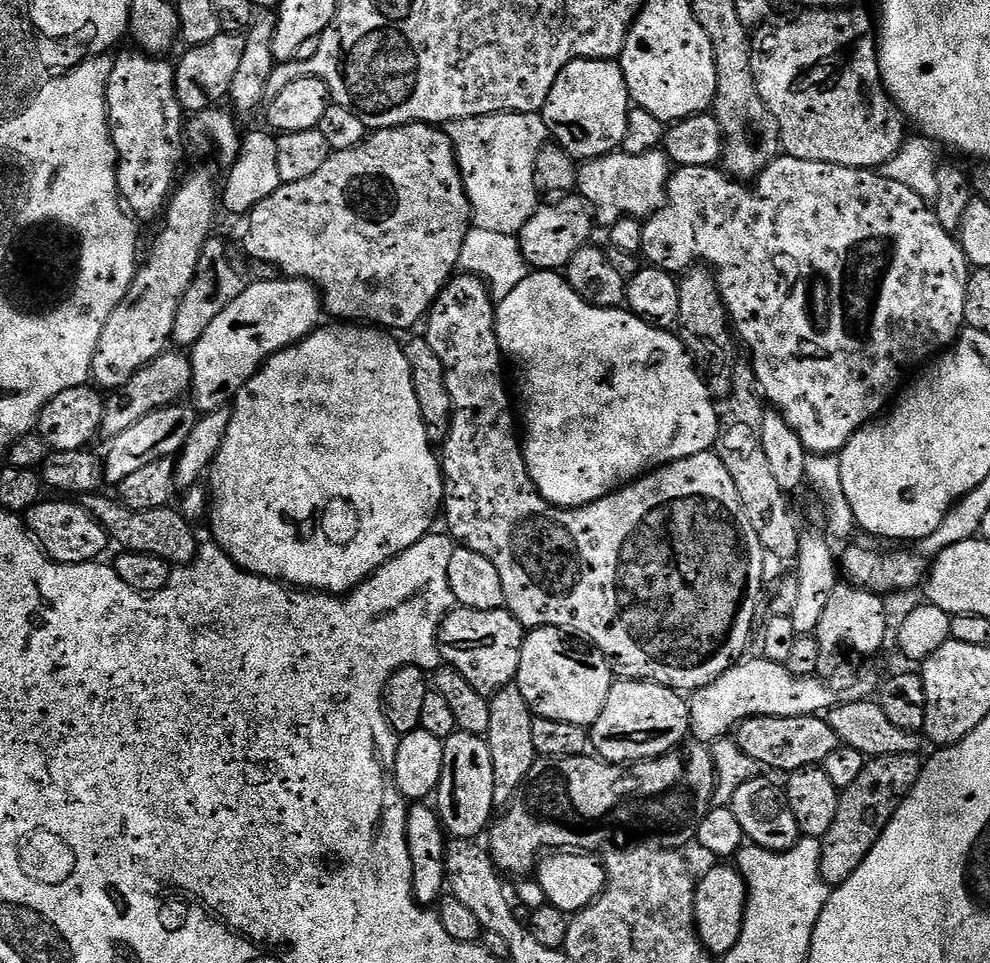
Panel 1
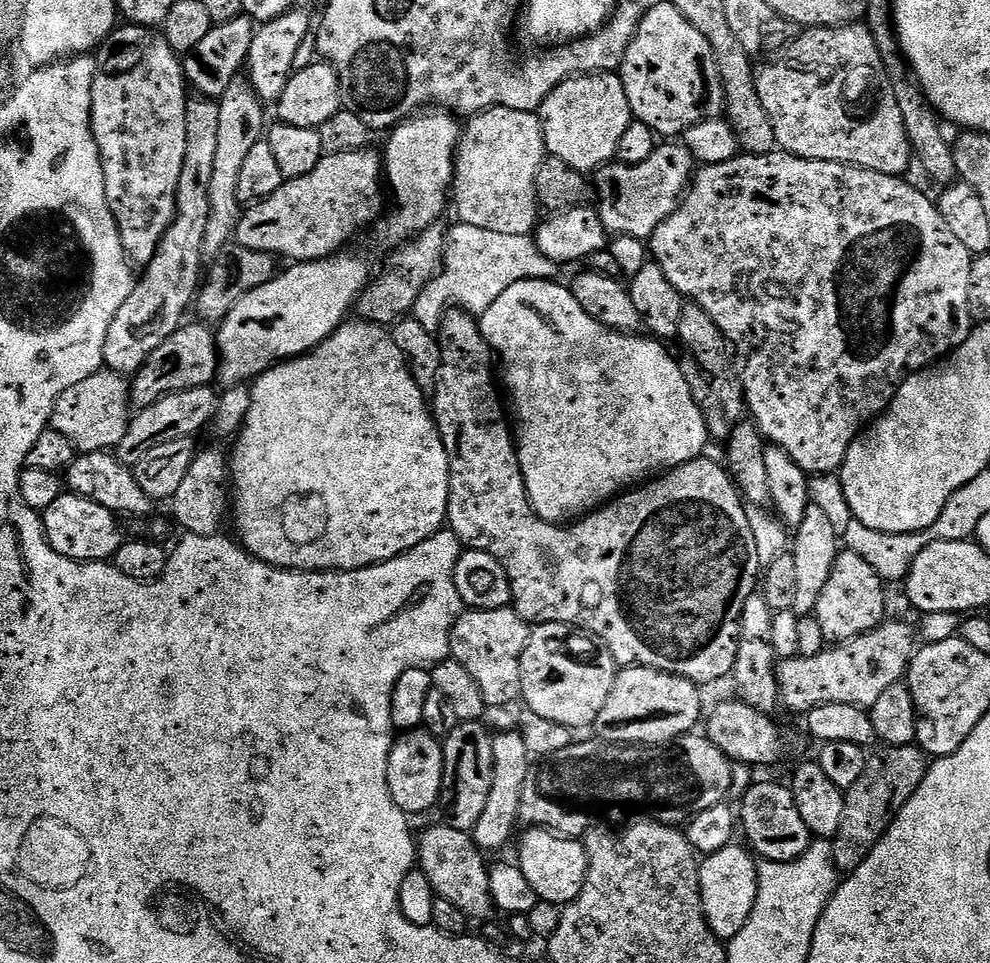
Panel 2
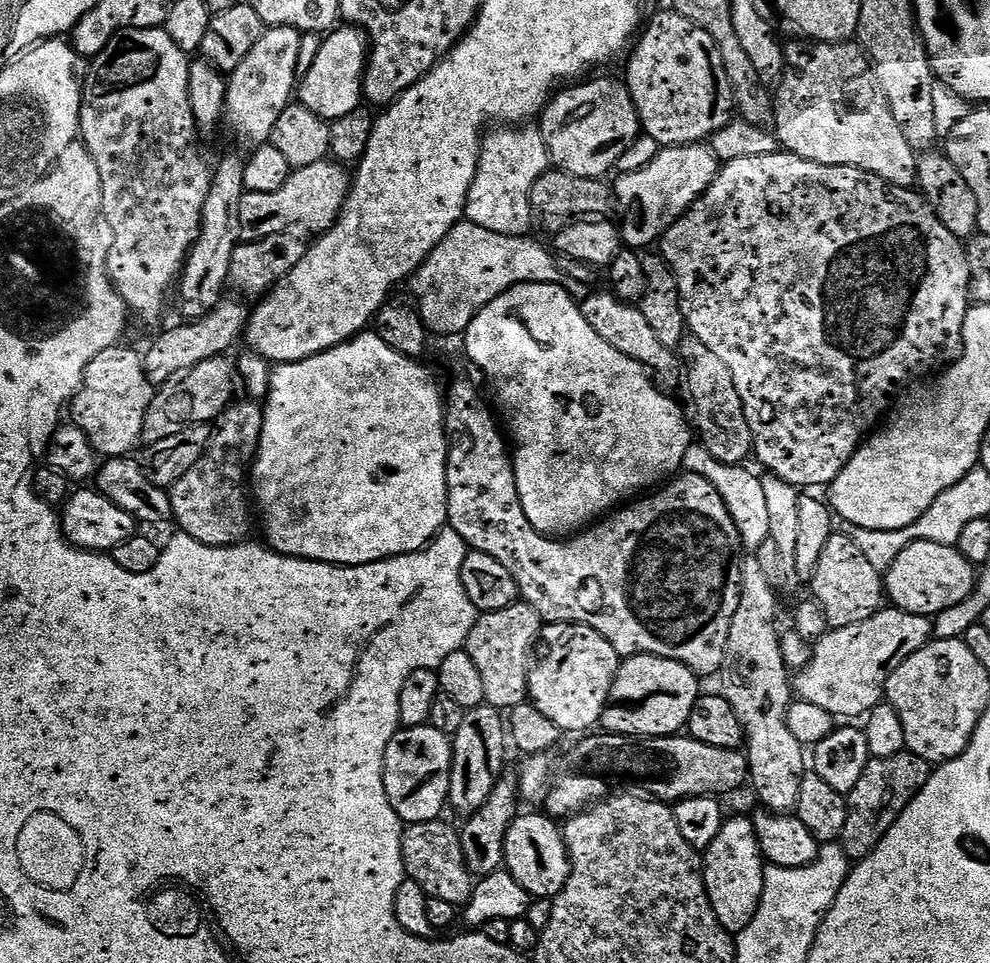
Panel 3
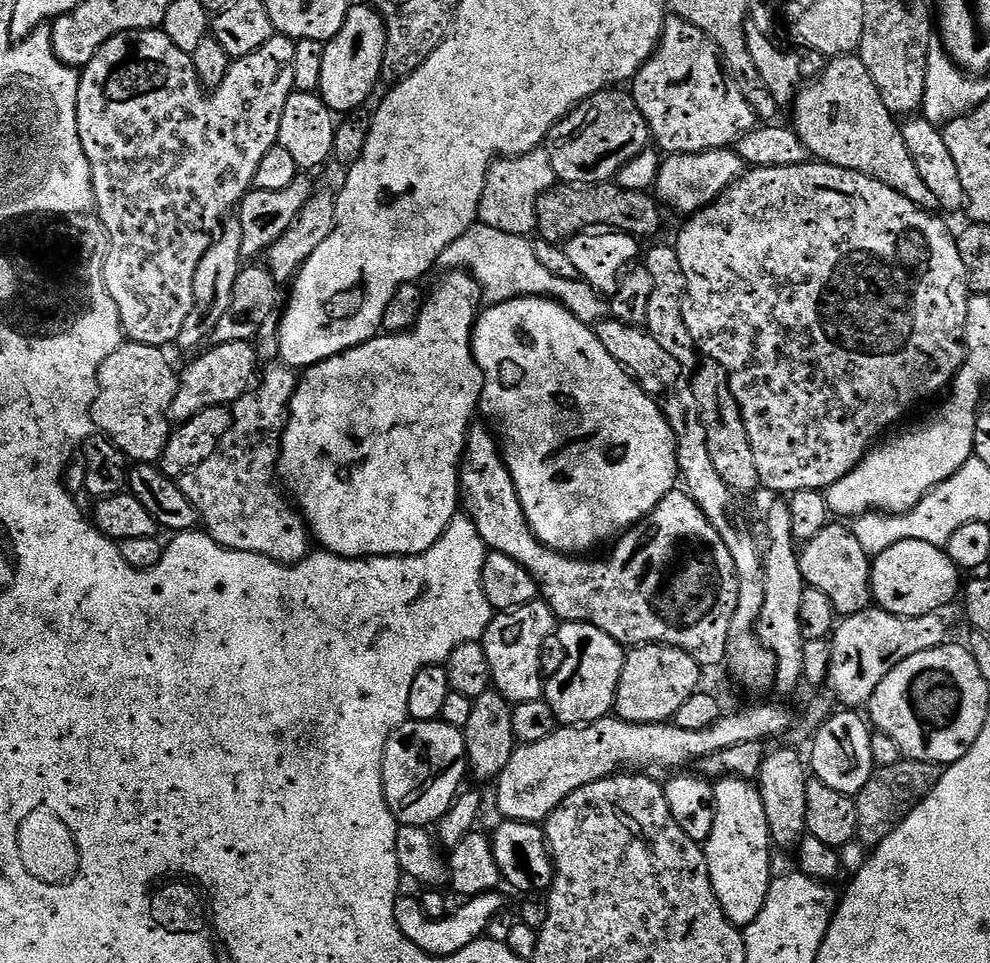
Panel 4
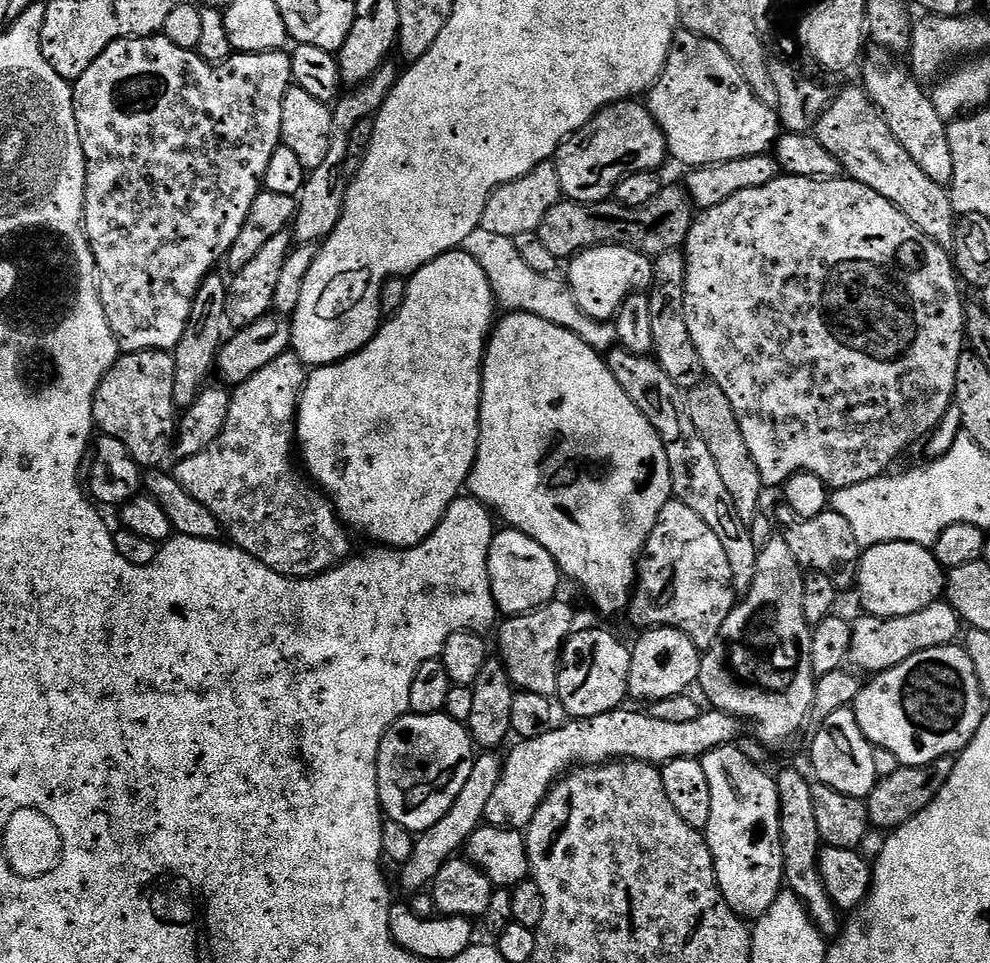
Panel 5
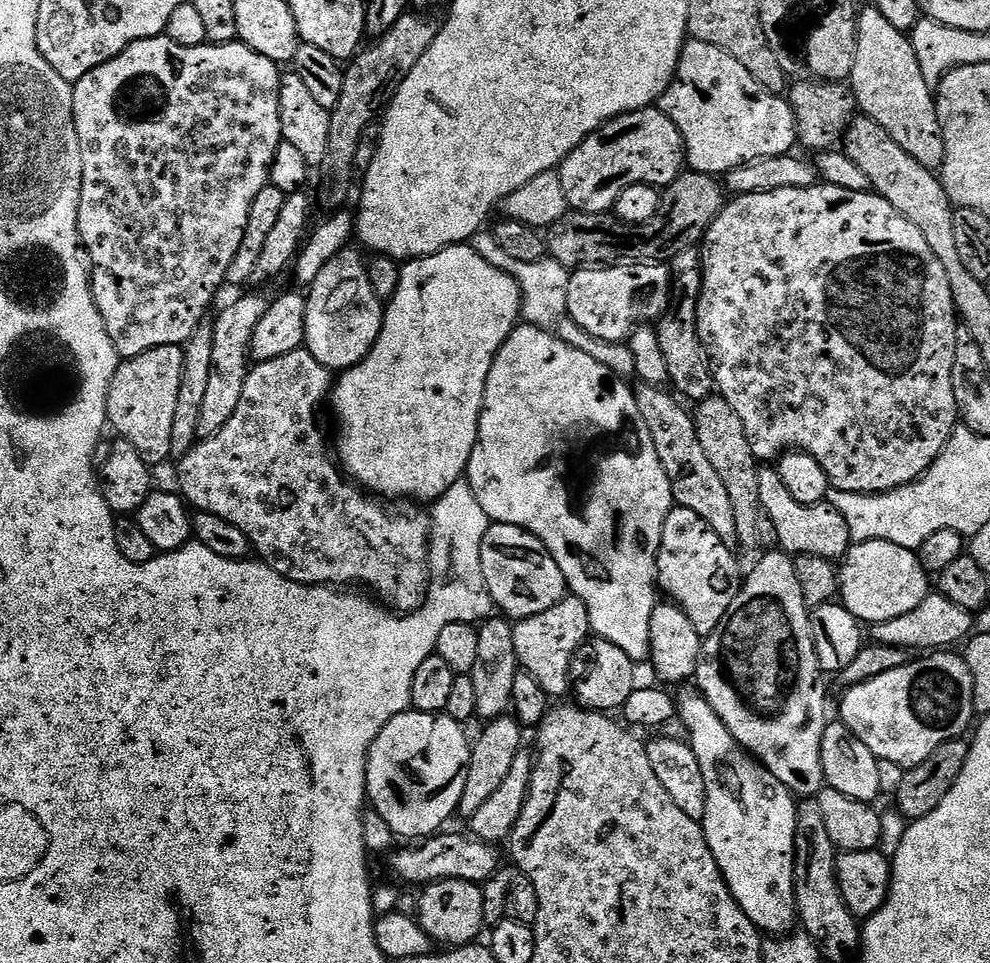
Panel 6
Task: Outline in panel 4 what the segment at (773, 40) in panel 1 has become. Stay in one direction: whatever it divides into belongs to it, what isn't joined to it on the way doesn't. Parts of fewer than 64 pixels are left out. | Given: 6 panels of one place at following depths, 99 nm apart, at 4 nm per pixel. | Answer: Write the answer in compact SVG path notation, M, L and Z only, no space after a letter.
M859 55L837 56L825 64L828 65L824 73L809 88L808 85L801 87L790 109L791 123L809 155L817 161L866 174L898 190L898 194L910 198L910 202L922 209L939 209L938 198L930 194L930 186L922 182L914 158L906 150L897 117L883 104L882 94Z

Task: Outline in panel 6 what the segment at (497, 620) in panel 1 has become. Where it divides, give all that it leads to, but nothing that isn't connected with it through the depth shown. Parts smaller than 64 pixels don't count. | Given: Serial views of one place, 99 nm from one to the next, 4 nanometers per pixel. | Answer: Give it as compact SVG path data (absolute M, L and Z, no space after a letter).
M565 595L550 610L542 610L542 614L534 614L525 620L515 621L514 654L518 654L521 669L542 686L542 690L550 698L569 695L572 659L574 654L589 639L592 627L590 614L586 614L586 606L574 595Z

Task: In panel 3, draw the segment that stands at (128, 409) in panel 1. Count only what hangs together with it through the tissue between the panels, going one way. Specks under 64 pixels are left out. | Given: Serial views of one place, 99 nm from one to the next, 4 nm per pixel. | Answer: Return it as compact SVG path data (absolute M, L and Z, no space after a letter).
M221 299L220 305L201 320L181 323L181 328L164 332L143 353L144 365L154 386L163 386L174 378L174 374L188 372L198 362L206 362L215 356L225 355L236 344L236 339L245 335L250 308L240 300Z

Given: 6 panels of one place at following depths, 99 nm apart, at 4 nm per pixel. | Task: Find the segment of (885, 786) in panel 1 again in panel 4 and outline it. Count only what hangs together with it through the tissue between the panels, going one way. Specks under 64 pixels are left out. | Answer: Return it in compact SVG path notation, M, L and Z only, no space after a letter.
M907 758L900 759L894 766L876 768L866 786L862 786L860 793L854 797L858 810L856 840L868 850L882 843L928 797L930 790L934 790L941 771L939 764Z

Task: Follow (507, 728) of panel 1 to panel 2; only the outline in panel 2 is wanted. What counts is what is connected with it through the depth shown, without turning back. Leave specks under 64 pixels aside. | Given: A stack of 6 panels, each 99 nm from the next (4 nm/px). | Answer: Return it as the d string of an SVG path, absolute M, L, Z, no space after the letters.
M519 730L512 732L496 732L492 737L494 746L494 782L490 786L490 798L486 802L486 810L482 810L482 818L478 818L478 826L471 830L480 851L485 854L504 848L517 835L516 828L520 824L520 807L522 806L522 786L526 786L526 774L530 767L530 757L526 750L526 742L522 740Z

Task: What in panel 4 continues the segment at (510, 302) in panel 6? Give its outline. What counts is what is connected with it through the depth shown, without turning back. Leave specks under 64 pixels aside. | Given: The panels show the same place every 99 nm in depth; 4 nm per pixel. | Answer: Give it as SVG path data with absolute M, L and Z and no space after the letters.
M445 271L440 281L432 288L432 293L427 293L424 305L420 311L420 317L416 326L409 332L398 332L395 334L377 334L372 339L367 340L365 344L354 346L350 350L346 350L342 354L330 357L329 360L323 360L312 365L299 377L296 385L296 393L292 395L292 402L288 405L286 423L284 426L284 435L280 437L280 463L278 465L278 476L282 481L283 487L286 489L287 495L294 501L295 507L304 518L304 523L308 526L311 539L316 540L321 549L326 552L333 552L336 556L351 556L353 558L367 558L369 556L420 556L426 550L430 550L434 546L434 542L438 542L438 538L442 538L442 534L446 530L446 526L450 526L452 519L458 514L458 505L460 504L460 459L464 456L464 443L468 437L468 430L474 423L474 417L477 415L480 407L480 395L484 389L484 375L478 366L478 362L472 353L472 330L476 327L476 318L482 311L481 286L479 282L468 271Z

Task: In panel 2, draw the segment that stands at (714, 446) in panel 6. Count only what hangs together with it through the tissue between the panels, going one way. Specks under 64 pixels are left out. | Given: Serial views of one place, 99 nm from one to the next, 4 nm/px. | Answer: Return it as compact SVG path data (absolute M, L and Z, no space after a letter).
M689 303L682 310L678 330L680 331L679 343L684 343L685 350L692 355L692 360L700 371L700 380L691 381L692 397L696 399L696 405L702 410L709 437L716 442L727 441L728 435L746 416L744 385L738 375L737 365L734 363L733 345L729 344L722 330L718 330L710 314L706 314L706 310L693 303Z

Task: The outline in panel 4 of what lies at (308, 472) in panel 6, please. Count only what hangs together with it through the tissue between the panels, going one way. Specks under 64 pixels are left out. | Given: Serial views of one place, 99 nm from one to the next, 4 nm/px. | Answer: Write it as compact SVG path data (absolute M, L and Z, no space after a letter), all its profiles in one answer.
M283 362L269 363L257 375L252 387L246 390L246 394L242 394L242 398L238 398L236 403L231 405L232 425L226 434L226 438L222 438L222 442L218 442L218 450L214 450L214 454L210 454L210 458L206 458L206 462L202 462L202 466L194 466L194 470L190 470L185 476L179 477L178 480L182 494L186 494L186 498L190 498L190 506L194 506L194 510L200 515L200 524L203 531L207 532L210 538L214 538L214 542L218 542L222 547L229 548L230 550L242 550L250 554L262 554L266 558L277 560L279 564L297 564L299 560L304 560L310 555L310 547L308 548L308 544L310 545L308 526L304 523L303 516L294 507L293 501L287 495L282 494L281 485L278 483L280 437L284 435L286 413L288 405L292 402L292 395L296 393L297 383L297 373L289 368L287 364Z

